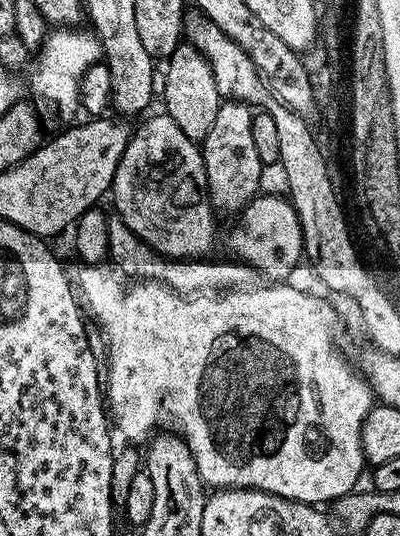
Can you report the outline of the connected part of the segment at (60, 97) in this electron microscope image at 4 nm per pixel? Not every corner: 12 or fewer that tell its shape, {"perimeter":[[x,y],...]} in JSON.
{"perimeter":[[58,26],[37,49],[30,88],[62,116],[103,59],[93,31]]}

